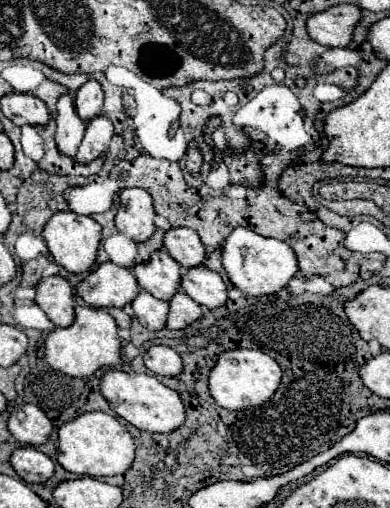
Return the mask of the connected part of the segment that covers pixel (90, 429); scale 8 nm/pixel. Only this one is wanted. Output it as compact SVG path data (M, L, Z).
M91 411L83 413L73 421L67 421L59 427L59 443L57 443L57 461L63 469L75 475L91 475L91 477L107 477L125 473L135 459L133 437L125 429L121 421L103 413Z

